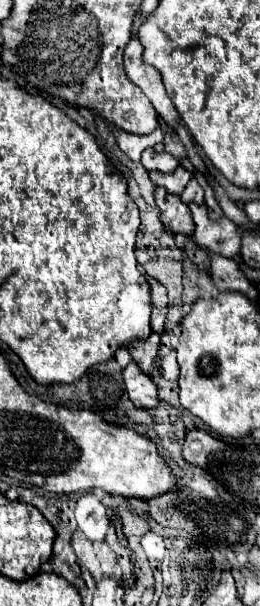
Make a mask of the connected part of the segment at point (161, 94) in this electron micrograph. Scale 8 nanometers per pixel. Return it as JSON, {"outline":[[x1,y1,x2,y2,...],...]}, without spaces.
{"outline":[[137,34,129,40,125,48,125,70,127,76,143,90,143,94,149,98,153,108,163,116,163,120,175,130,179,124,179,114,167,96,163,88,163,80,159,76,157,68,151,68,149,64,143,64,143,46,137,40]]}

